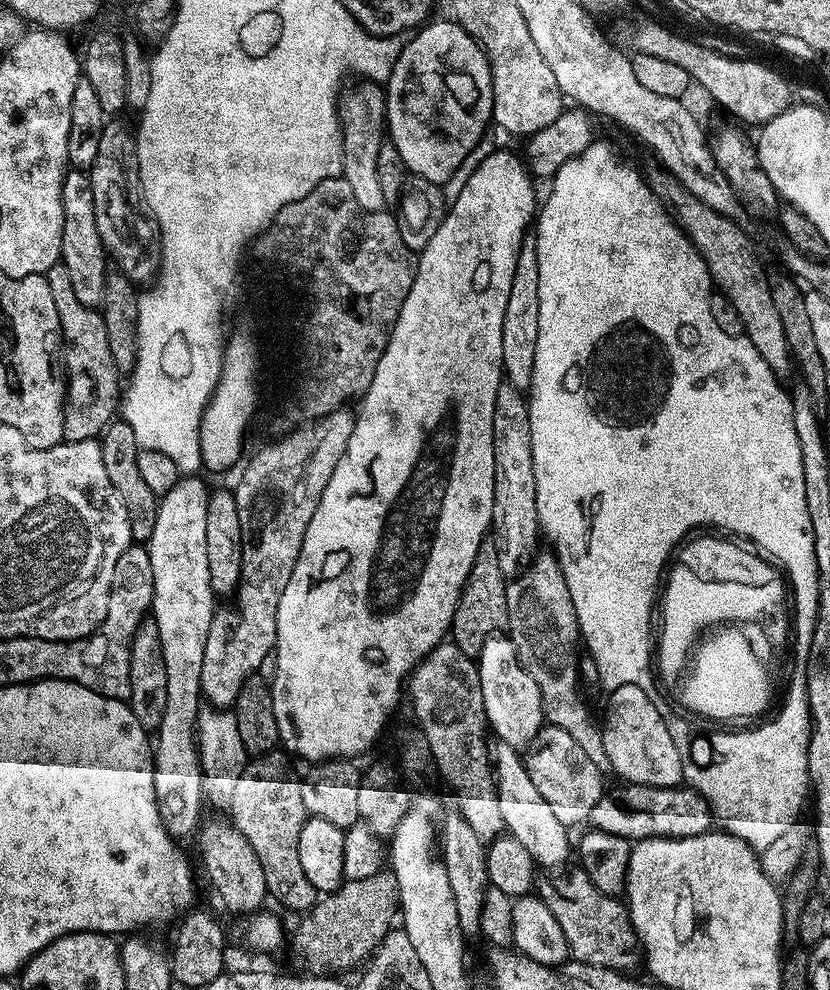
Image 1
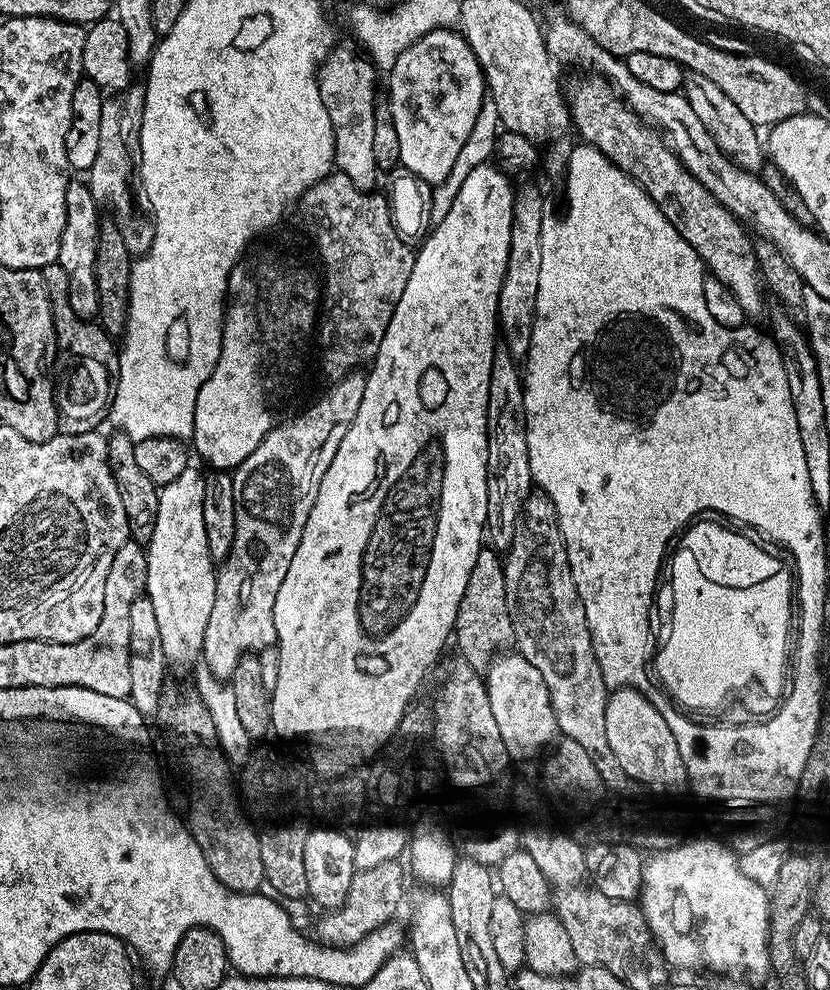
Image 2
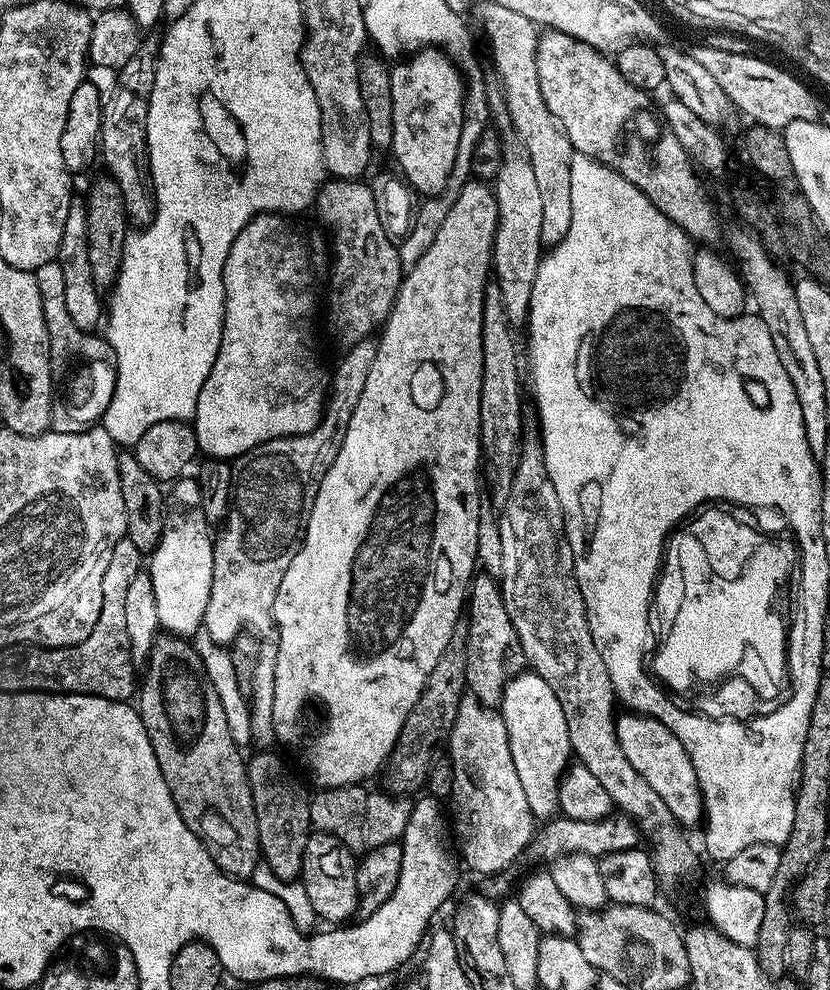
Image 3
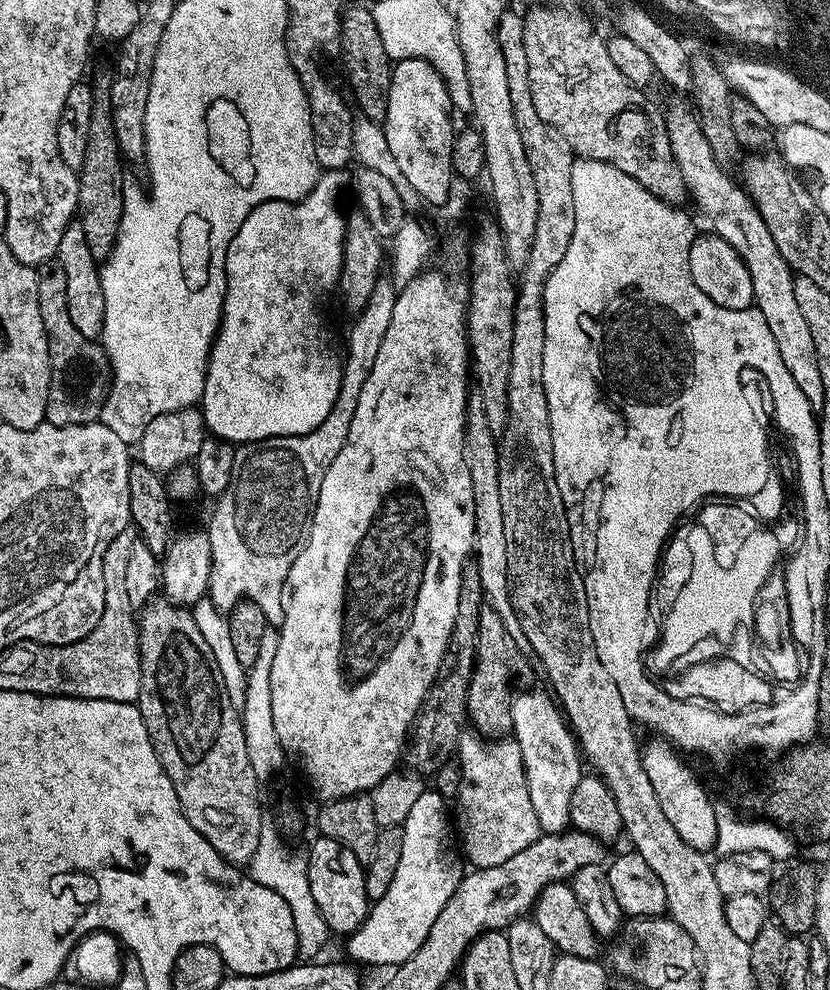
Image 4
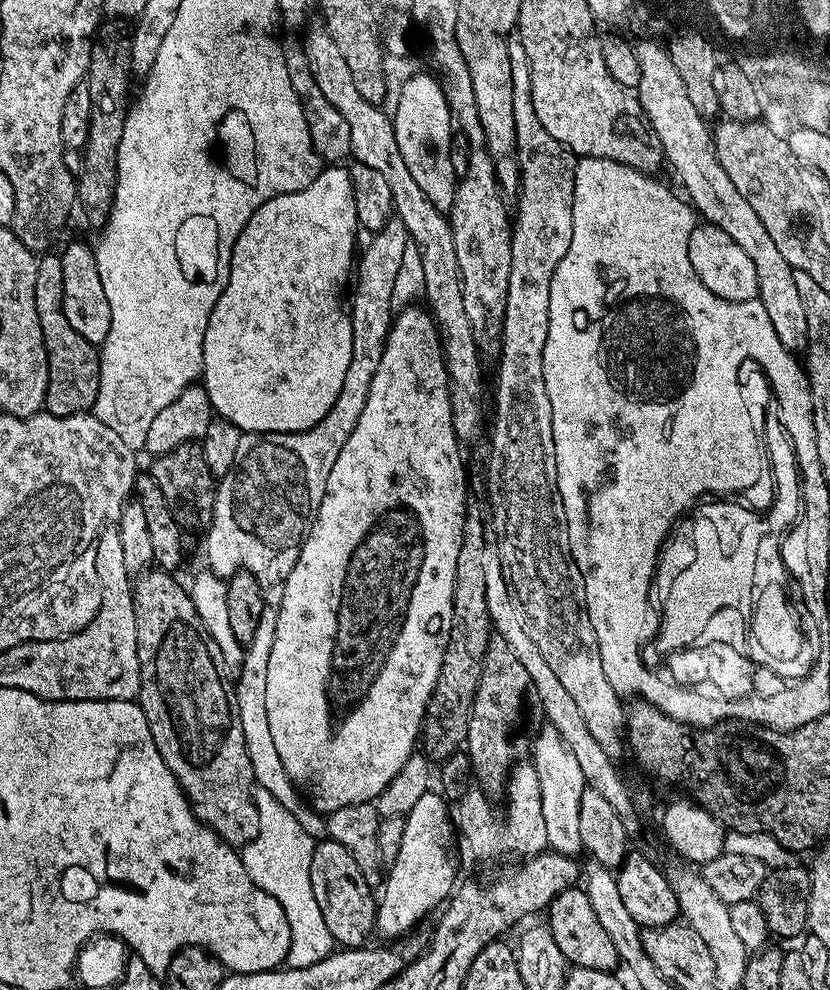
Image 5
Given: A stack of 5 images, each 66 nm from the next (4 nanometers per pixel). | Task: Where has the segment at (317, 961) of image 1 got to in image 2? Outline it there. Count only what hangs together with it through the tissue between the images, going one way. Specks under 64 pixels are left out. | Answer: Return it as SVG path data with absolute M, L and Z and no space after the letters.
M390 860L388 862L382 862L379 866L373 866L370 870L357 870L354 874L354 878L350 882L350 894L346 894L346 902L343 904L341 908L334 908L323 913L324 917L321 918L320 921L318 919L315 921L314 924L314 933L315 939L319 941L321 944L328 944L331 948L348 948L351 944L357 944L358 942L362 942L362 938L366 938L366 934L370 934L374 930L378 930L383 924L389 923L393 919L392 916L395 914L396 911L400 908L400 903L404 900L404 870L406 874L406 868L400 860Z

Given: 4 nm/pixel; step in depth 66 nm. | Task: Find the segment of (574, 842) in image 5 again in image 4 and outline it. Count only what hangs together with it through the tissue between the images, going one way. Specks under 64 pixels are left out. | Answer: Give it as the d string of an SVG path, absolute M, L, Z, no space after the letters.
M525 690L512 700L512 732L518 742L522 762L526 770L526 786L530 790L530 802L534 805L534 814L538 814L538 826L541 833L563 832L572 823L570 818L570 796L574 786L578 786L582 775L580 760L582 752L576 743L576 737L557 701L547 691Z

